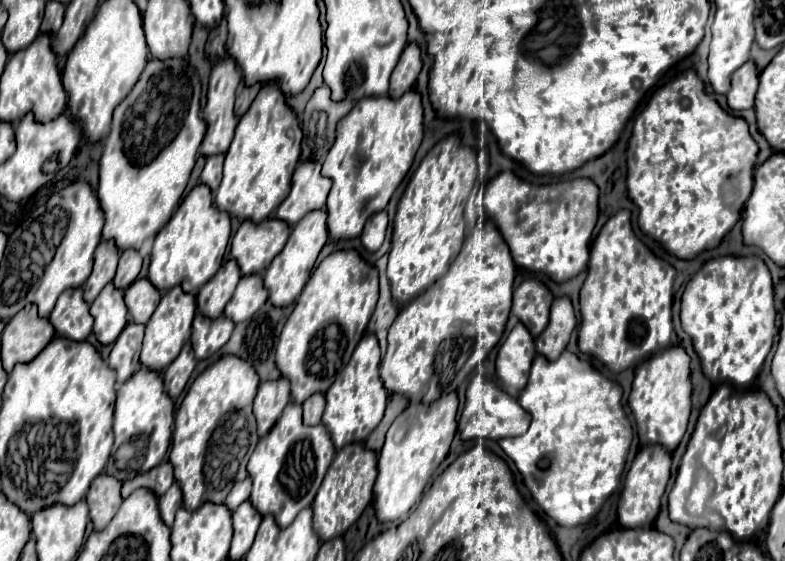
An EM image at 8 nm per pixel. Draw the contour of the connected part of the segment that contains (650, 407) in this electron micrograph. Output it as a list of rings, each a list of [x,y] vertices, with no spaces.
[[[682,346],[668,348],[636,368],[636,378],[632,384],[628,404],[634,414],[642,446],[660,444],[670,454],[678,448],[690,418],[690,390],[690,358]]]

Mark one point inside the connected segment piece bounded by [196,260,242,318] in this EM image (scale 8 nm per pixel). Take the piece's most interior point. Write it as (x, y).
(211, 299)

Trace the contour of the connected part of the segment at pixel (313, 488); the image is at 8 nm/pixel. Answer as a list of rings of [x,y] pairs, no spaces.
[[[288,404],[282,418],[276,422],[276,426],[258,442],[250,462],[248,462],[248,474],[254,482],[252,488],[252,506],[262,514],[262,516],[274,516],[276,522],[280,524],[280,528],[288,528],[288,524],[292,524],[292,520],[312,504],[312,500],[316,498],[316,492],[332,464],[336,456],[336,448],[328,436],[328,430],[318,424],[318,426],[304,426],[302,424],[302,406],[298,404]]]

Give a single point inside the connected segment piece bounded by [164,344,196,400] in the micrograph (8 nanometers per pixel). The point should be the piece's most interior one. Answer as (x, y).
(176, 377)

